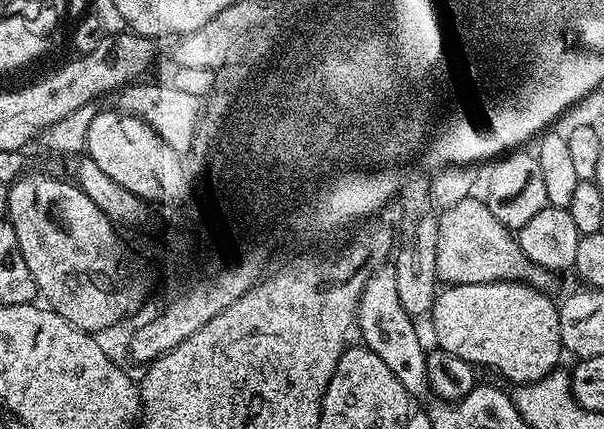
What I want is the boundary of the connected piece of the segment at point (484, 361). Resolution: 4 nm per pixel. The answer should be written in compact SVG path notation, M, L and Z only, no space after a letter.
M485 283L477 291L480 291L476 295L477 301L480 302L480 312L477 313L476 320L472 323L472 340L468 343L468 351L466 350L467 358L473 364L479 365L481 368L483 368L482 366L493 367L502 378L509 379L512 385L536 383L561 366L560 355L562 356L564 346L562 345L562 329L560 328L560 308L557 300L551 299L551 294L539 291L537 287L529 287L526 283Z

